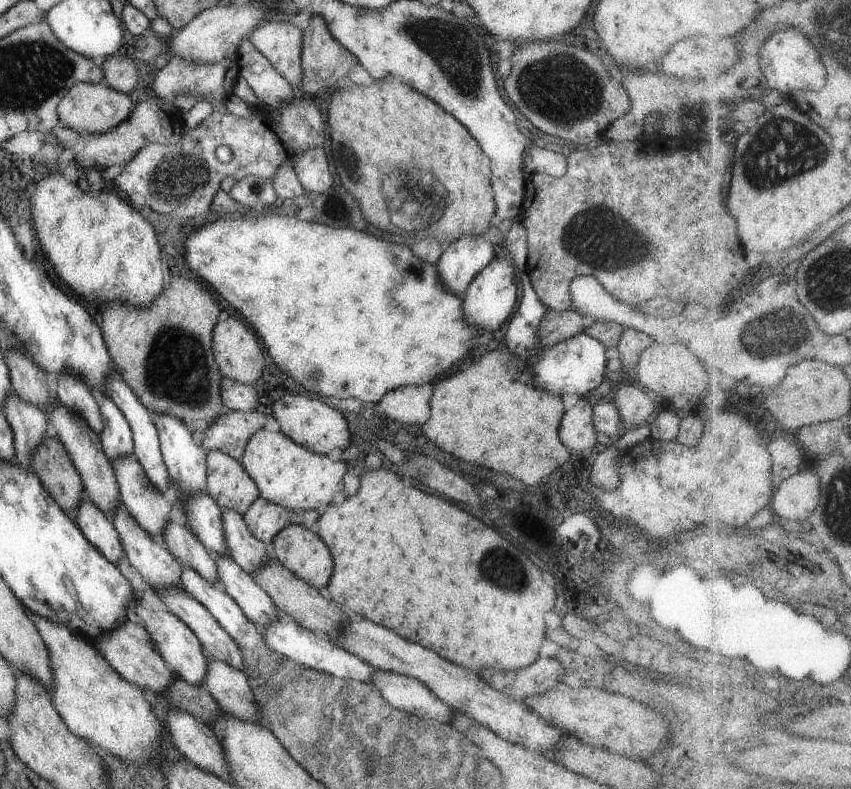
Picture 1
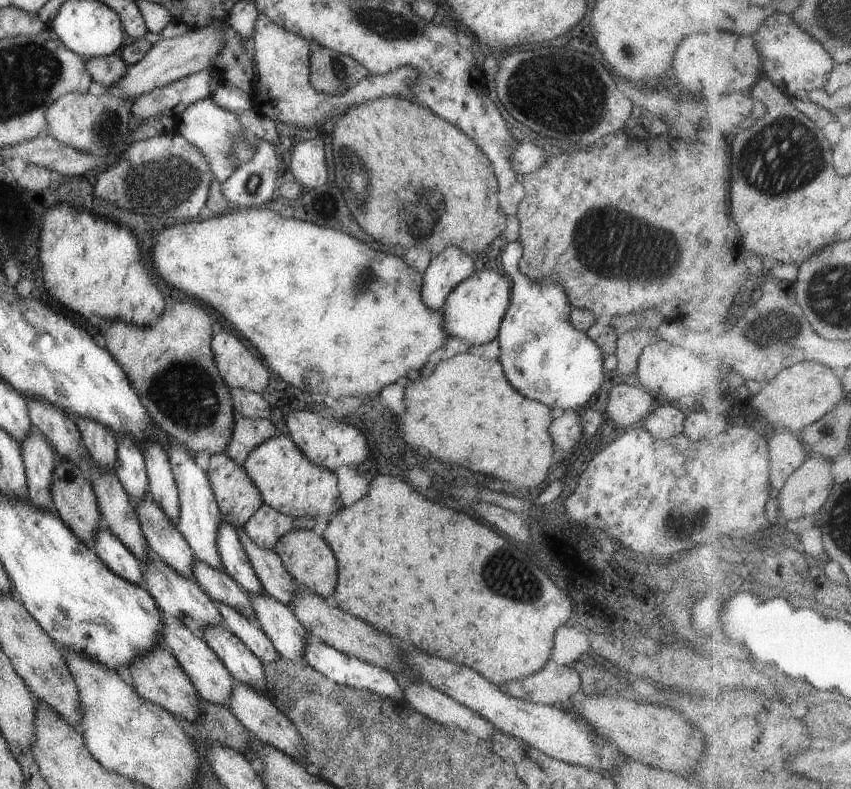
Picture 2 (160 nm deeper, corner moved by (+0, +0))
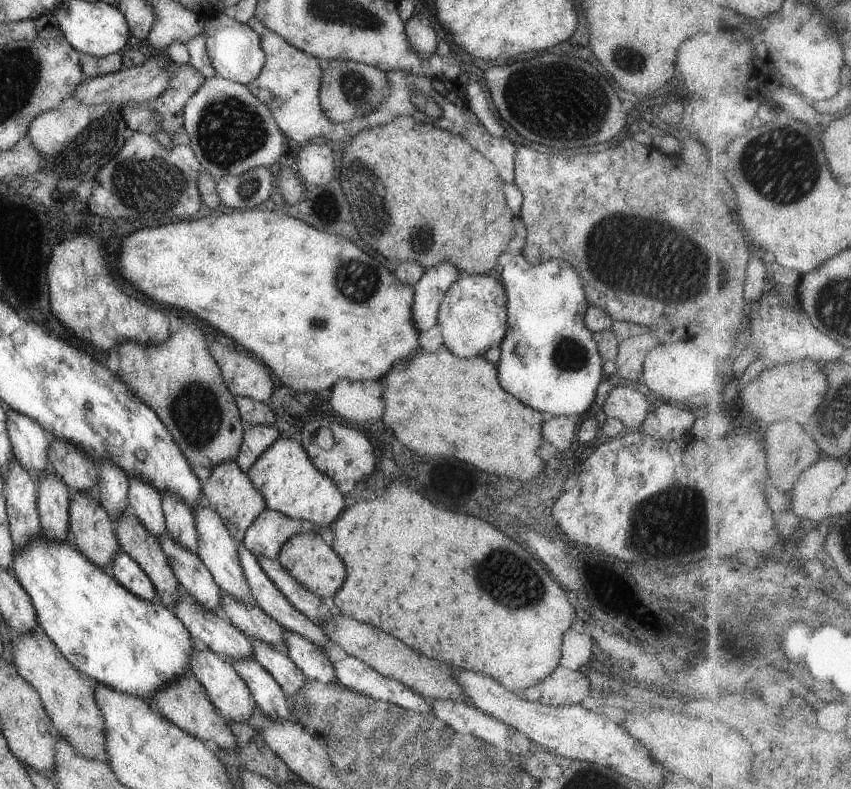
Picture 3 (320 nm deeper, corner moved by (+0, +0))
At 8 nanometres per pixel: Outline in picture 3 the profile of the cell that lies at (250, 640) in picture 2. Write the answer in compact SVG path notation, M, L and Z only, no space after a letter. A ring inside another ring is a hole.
M252 637L248 639L252 644L254 660L273 677L286 698L293 699L306 680L301 670L291 662L284 649L277 650Z

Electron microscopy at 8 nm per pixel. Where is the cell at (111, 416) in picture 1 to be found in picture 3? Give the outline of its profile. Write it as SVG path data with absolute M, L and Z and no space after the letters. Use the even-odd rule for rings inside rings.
M127 477L127 502L129 511L147 532L154 537L161 537L166 533L164 514L161 510L160 496L156 490L143 482L140 478Z

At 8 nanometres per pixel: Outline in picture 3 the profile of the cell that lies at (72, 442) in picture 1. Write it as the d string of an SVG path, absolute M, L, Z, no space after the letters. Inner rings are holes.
M125 510L122 515L113 521L113 524L115 524L116 537L118 538L121 552L127 554L147 575L156 591L156 601L161 602L167 608L173 606L181 588L177 578L175 578L175 575L170 570L167 557L164 555L158 540L150 532L147 532L143 526L138 524L138 520L129 510Z

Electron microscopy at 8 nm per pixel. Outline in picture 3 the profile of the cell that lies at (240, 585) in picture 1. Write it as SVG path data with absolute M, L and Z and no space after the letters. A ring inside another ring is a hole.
M285 630L283 640L286 655L301 670L303 676L325 685L337 684L332 663L321 647L315 646L298 634Z

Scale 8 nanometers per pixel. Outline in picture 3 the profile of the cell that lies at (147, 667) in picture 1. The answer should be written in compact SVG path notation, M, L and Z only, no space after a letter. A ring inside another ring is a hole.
M185 674L183 677L178 677L178 680L171 685L160 688L151 698L151 704L169 722L172 722L177 728L192 734L193 737L207 744L217 746L221 750L236 750L236 738L231 732L227 720L217 712L204 688L193 675Z

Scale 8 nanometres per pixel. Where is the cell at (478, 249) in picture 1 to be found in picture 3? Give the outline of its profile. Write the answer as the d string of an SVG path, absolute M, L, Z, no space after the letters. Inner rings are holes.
M449 261L430 266L413 285L411 318L412 325L423 332L436 324L438 306L445 291L461 276L461 272Z

